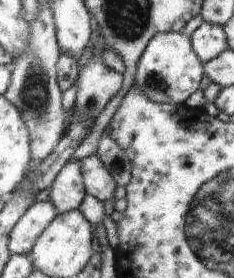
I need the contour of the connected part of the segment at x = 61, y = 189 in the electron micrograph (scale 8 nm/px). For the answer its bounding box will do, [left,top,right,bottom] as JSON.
[49,161,86,214]

